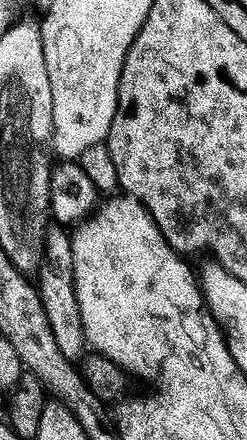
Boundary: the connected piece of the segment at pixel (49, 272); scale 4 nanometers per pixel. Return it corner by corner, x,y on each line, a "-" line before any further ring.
52,221
44,230
44,258
40,261
38,290
42,309
46,309
46,321
50,321
50,333
62,349
62,357
76,361
85,354
86,340
82,329
82,313
78,313
78,297
74,293
73,257
70,235
61,224

